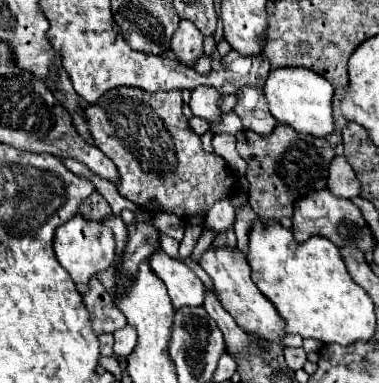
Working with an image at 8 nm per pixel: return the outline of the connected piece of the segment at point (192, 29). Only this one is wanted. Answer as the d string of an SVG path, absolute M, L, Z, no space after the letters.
M182 20L178 30L172 36L170 50L174 52L176 60L184 66L192 66L202 56L202 34L192 22Z

